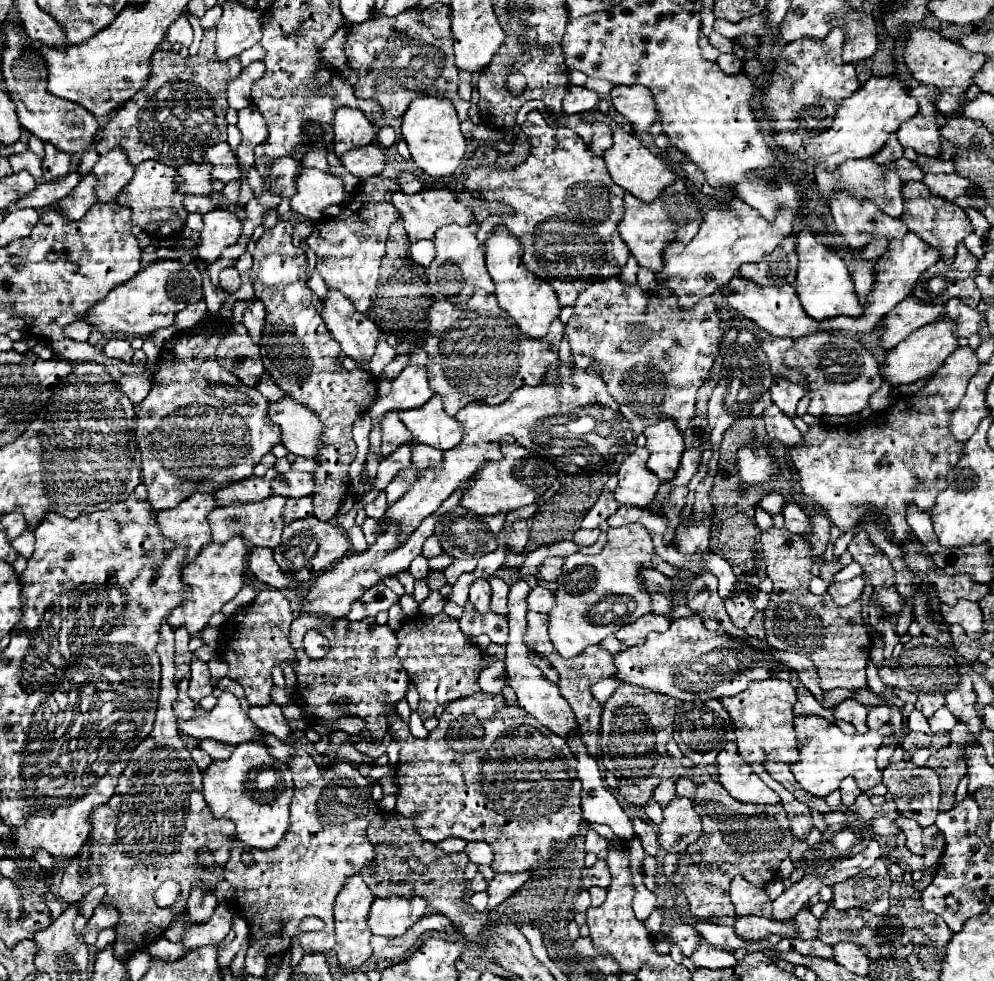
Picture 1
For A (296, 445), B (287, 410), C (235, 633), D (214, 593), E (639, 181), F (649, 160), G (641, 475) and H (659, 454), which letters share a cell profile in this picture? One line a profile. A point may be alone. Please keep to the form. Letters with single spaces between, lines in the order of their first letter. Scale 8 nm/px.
A B
C
D
E F
G
H

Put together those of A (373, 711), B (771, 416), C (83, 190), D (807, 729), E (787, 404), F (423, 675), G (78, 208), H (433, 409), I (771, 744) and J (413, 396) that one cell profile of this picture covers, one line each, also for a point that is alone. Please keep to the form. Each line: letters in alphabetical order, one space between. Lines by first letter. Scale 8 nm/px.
A
B
C G
D
E
F
H
I
J

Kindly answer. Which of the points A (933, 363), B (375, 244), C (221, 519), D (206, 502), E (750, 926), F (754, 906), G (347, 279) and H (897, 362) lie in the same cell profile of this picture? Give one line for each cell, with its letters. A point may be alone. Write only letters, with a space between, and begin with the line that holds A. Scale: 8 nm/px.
A H
B G
C
D
E
F

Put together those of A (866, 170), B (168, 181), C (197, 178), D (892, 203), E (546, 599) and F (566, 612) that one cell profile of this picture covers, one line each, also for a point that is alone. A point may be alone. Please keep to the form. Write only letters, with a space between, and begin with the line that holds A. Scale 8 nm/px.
A D
B
C
E
F

